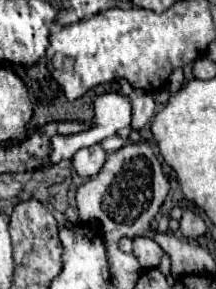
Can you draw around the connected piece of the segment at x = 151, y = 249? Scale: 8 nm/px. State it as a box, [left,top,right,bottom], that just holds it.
[133,237,163,269]

